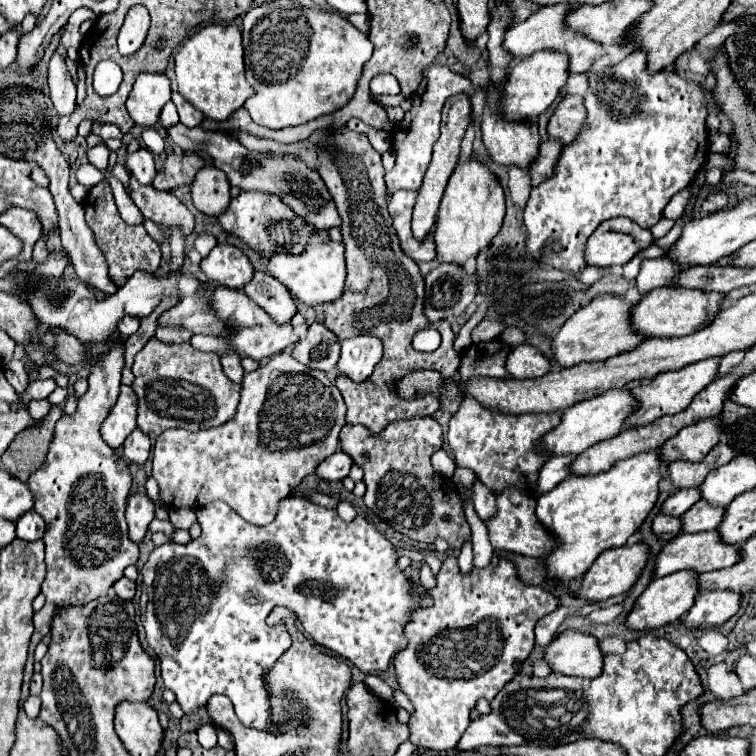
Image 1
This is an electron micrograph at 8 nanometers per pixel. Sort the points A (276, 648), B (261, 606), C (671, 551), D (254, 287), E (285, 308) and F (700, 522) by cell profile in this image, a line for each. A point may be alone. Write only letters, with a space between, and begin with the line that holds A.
A B
C
D E
F

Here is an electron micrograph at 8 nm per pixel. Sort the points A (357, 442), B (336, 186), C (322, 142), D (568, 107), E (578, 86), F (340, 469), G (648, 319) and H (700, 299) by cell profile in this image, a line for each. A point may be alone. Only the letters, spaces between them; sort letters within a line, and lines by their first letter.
A
B C
D
E
F
G H

